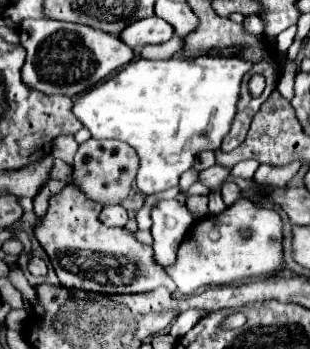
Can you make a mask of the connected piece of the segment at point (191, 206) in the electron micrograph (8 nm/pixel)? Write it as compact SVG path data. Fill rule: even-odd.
M190 195L187 197L186 205L189 210L206 214L208 210L209 199L206 195Z

